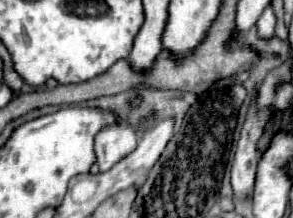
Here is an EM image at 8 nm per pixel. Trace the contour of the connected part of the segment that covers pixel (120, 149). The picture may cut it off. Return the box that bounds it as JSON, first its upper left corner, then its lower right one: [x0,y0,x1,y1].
[95,120,137,172]

